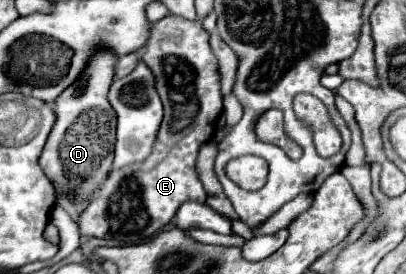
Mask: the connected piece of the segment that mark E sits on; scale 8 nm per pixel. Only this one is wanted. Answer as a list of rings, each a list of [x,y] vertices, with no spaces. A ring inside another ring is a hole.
[[[166,16],[152,26],[150,40],[142,50],[142,60],[156,78],[156,90],[164,104],[164,120],[152,154],[140,162],[112,172],[92,194],[90,204],[78,218],[80,234],[94,238],[114,238],[126,244],[144,242],[170,224],[176,208],[188,200],[204,202],[206,192],[194,164],[198,148],[210,140],[216,120],[222,114],[222,94],[218,64],[208,44],[208,32],[200,20]]]

